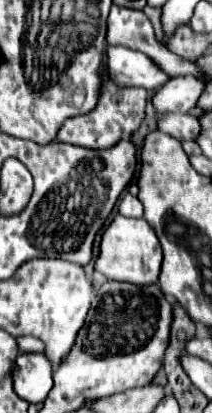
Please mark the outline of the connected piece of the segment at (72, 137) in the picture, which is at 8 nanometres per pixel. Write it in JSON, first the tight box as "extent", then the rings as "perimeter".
{"extent":[57,57,147,149],"perimeter":[[[103,57],[99,77],[101,77],[101,95],[99,95],[97,107],[85,115],[77,115],[77,117],[71,117],[69,121],[65,121],[65,125],[57,133],[59,141],[89,147],[89,149],[107,149],[107,147],[113,147],[125,135],[135,133],[137,127],[141,125],[141,121],[145,117],[147,91],[141,87],[115,85],[107,75],[107,57]]]}

